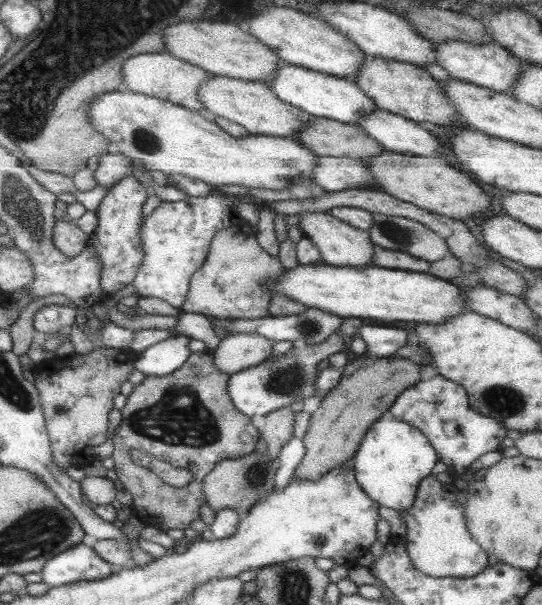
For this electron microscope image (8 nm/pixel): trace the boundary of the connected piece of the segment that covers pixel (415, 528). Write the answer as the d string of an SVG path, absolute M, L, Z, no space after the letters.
M431 475L420 482L414 504L408 510L400 511L408 528L407 535L401 538L406 544L406 553L414 568L424 572L428 578L476 576L490 565L488 553L480 547L468 531L466 514L464 514L466 499L468 499L466 490L458 489L453 483L439 482L436 476Z

